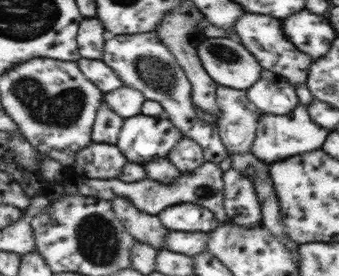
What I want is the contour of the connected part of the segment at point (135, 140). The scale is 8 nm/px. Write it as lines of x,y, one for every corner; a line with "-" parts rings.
141,112
124,119
115,145
128,162
143,165
167,158
181,138
185,136
168,117
147,116

